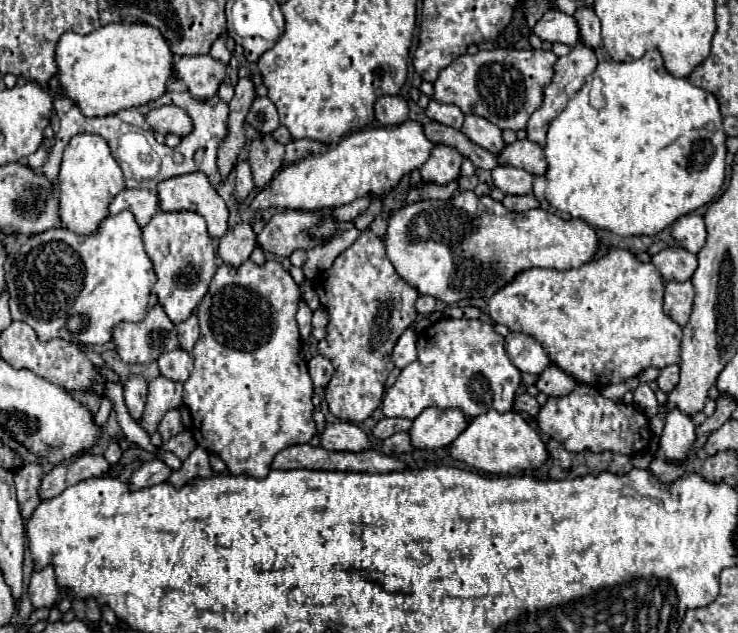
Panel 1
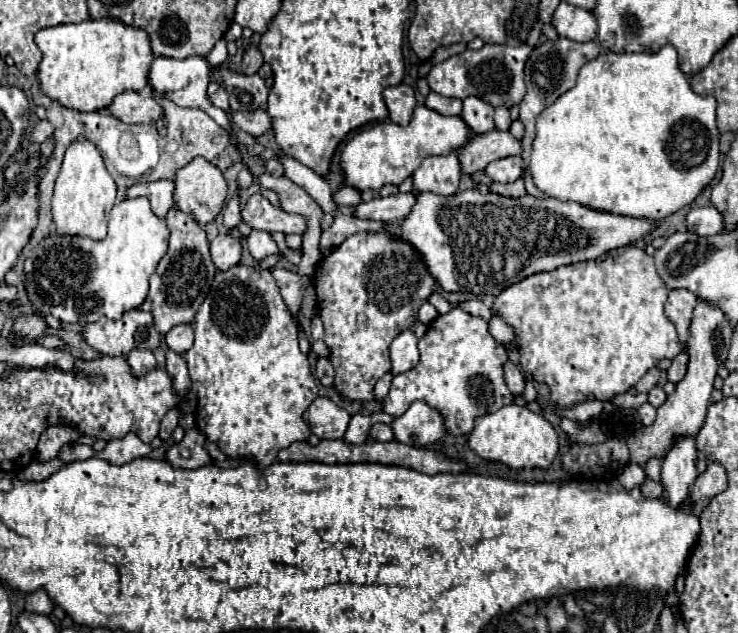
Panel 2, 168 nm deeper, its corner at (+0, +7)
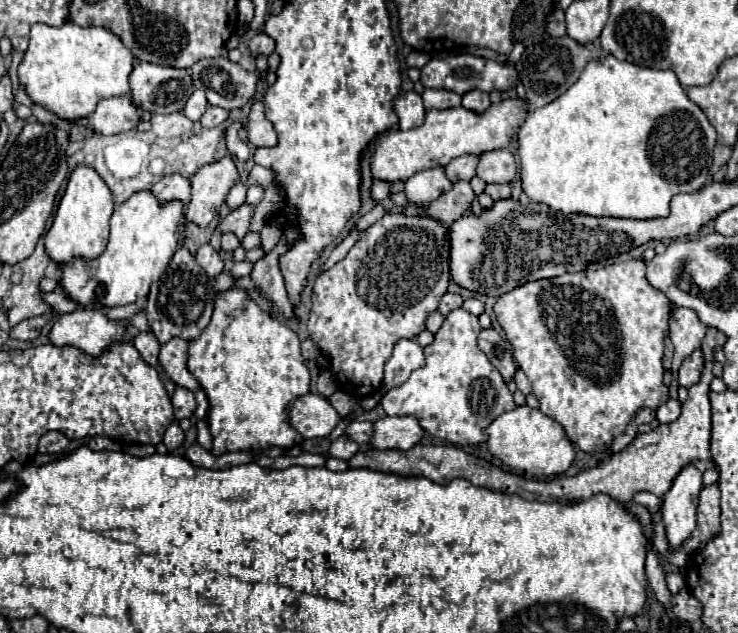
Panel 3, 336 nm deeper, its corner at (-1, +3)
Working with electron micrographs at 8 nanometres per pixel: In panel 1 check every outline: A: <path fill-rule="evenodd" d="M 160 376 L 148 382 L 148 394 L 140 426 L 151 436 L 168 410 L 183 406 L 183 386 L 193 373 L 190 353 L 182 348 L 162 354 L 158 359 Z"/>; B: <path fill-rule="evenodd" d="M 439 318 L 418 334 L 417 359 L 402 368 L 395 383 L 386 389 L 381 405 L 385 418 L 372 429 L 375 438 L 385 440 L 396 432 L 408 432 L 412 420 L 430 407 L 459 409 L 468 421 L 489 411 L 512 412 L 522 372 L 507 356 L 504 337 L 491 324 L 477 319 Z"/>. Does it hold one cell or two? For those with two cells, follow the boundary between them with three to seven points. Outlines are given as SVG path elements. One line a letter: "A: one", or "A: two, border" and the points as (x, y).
A: two, border (160, 375), (162, 374), (183, 384)
B: two, border (385, 417), (406, 417), (411, 421)

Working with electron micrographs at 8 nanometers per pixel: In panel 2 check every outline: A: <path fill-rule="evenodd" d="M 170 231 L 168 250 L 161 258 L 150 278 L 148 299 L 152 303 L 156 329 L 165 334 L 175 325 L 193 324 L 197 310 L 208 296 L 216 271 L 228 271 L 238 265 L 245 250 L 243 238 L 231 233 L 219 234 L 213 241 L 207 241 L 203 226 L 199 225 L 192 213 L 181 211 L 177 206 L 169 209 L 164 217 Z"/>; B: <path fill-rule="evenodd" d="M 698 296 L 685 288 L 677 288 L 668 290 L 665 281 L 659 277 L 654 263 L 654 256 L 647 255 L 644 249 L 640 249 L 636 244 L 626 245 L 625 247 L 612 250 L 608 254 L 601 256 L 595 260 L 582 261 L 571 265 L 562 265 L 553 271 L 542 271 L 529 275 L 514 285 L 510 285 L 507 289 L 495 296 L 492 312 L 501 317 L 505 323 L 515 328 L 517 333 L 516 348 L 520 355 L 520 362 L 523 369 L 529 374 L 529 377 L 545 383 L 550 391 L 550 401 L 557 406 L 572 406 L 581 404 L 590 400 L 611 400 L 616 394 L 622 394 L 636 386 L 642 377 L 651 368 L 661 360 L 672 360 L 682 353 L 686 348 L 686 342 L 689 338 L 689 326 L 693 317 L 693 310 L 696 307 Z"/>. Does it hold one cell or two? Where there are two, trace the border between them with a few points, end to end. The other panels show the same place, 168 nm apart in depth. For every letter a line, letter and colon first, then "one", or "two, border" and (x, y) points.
A: two, border (209, 242), (210, 258), (218, 270)
B: two, border (669, 290), (663, 311), (673, 323), (680, 345), (684, 349)

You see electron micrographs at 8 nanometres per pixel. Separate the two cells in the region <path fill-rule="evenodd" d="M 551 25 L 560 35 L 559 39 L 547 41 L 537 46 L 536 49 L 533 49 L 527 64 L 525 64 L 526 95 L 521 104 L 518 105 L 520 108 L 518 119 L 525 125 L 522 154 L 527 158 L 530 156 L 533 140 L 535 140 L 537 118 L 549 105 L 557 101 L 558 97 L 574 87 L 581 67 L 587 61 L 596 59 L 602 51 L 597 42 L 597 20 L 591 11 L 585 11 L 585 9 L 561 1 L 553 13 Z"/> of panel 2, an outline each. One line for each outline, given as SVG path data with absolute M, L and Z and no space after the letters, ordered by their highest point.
M561 1L551 18L551 25L557 34L571 41L597 40L598 24L594 13L574 7Z
M559 36L557 41L547 41L537 46L536 49L533 49L527 64L525 64L526 95L523 97L521 104L518 105L520 108L518 119L525 125L525 136L522 140L523 156L528 158L530 151L532 151L537 118L541 116L541 113L543 113L549 105L557 101L558 97L561 97L563 93L574 87L581 67L583 67L587 61L596 59L601 51L602 49L597 40L578 42L561 36Z

